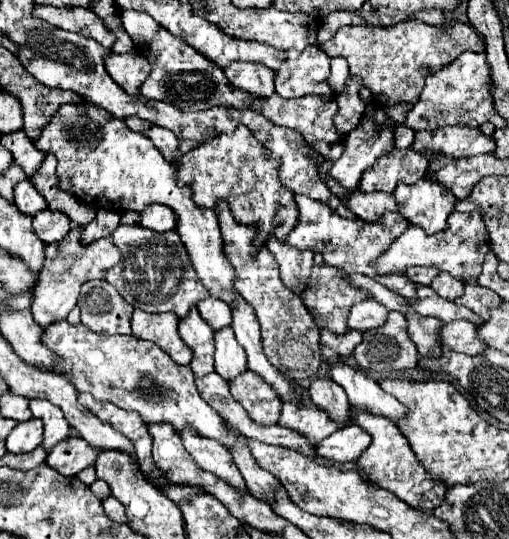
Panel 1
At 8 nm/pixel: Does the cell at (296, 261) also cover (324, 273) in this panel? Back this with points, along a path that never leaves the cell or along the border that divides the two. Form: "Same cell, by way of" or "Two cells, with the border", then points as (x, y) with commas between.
Two cells, with the border (301, 295), (303, 289), (306, 289), (306, 286), (308, 285), (308, 280), (310, 279), (315, 253)

